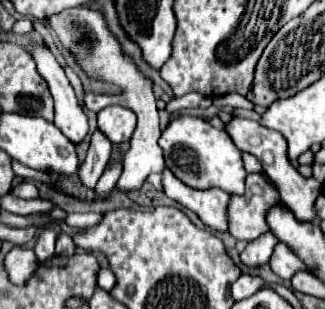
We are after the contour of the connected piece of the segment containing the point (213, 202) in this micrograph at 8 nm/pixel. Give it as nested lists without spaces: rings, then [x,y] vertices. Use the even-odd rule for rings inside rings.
[[[168,170],[162,172],[162,184],[168,198],[192,210],[206,226],[218,232],[228,232],[230,196],[226,192],[220,192],[216,188],[212,188],[212,192],[196,192],[194,188],[180,184],[180,180],[176,180],[176,176],[172,176]]]

